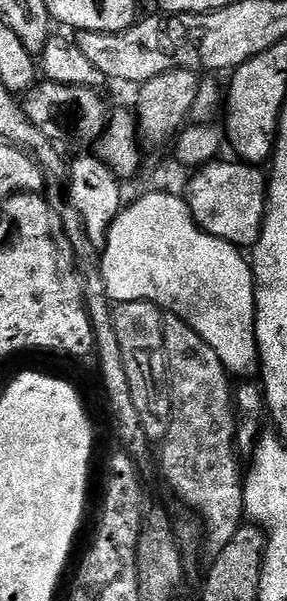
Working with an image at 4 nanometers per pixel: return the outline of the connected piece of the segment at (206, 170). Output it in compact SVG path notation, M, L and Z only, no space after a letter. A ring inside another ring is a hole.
M217 160L201 166L188 182L186 205L193 222L210 236L230 242L237 248L256 245L266 209L266 174L263 169L239 161Z

